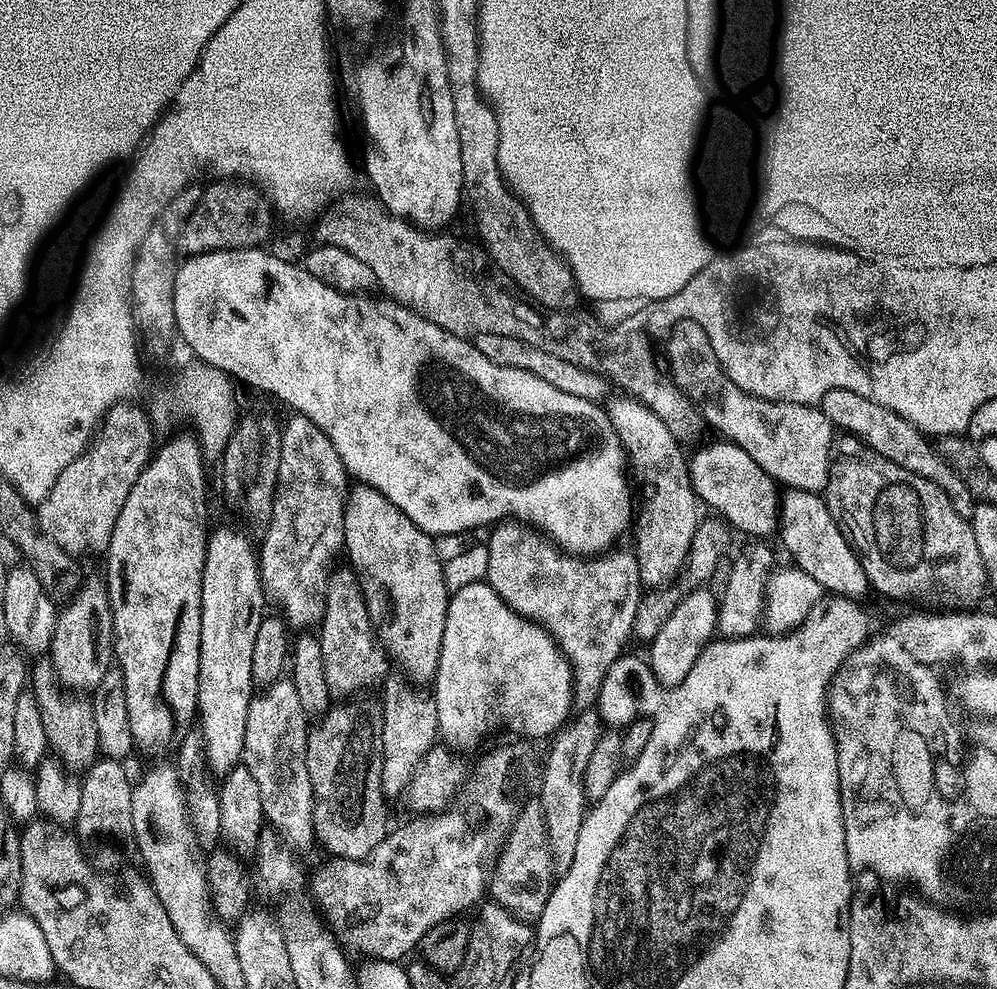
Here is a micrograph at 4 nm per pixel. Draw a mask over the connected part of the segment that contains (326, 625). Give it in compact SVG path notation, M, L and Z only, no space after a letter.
M337 567L328 579L318 639L322 646L322 662L326 666L326 686L333 697L352 696L355 692L364 692L367 688L379 689L383 685L389 675L390 661L374 635L360 583L351 567Z

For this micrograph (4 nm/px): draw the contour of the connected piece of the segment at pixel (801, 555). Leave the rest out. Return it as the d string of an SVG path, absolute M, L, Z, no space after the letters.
M791 489L781 499L780 539L794 558L795 567L810 574L823 591L831 595L860 600L871 589L864 563L845 534L839 521L833 518L828 503L819 493Z

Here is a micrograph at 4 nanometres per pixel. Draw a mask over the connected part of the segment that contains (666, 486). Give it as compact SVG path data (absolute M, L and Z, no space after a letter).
M613 399L606 411L629 452L631 463L633 460L641 478L649 484L644 510L638 514L637 526L639 520L640 524L634 555L638 562L641 585L652 590L664 589L676 583L684 570L695 530L702 521L701 509L698 507L696 491L692 488L692 476L688 473L685 449L676 441L674 434L666 430L666 422L662 422L662 418L658 418L651 408L639 400L624 399Z

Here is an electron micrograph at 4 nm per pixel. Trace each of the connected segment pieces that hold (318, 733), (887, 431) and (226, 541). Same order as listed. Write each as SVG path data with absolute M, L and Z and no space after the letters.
M333 707L319 721L320 724L311 729L308 734L308 745L306 746L306 770L310 774L310 786L312 787L312 831L318 844L328 851L327 855L341 860L364 860L369 854L383 842L386 833L389 831L388 812L384 809L386 797L382 790L382 722L379 718L363 720L352 708Z
M845 388L827 392L818 407L822 414L826 414L833 429L856 437L867 448L873 448L878 454L882 454L882 458L890 458L890 462L934 482L934 486L938 486L946 494L946 498L950 498L954 510L958 510L962 518L971 521L978 502L972 497L970 490L966 490L966 482L962 482L962 478L958 478L958 474L954 474L950 465L940 457L933 441L910 422L906 422L906 418L894 414L894 410L886 410L886 406L878 406L878 402L870 398L862 398L862 394L854 394L854 390Z
M220 528L208 538L202 570L202 630L196 710L198 731L207 767L223 778L241 763L248 706L254 699L250 657L258 626L266 615L260 584L258 552L240 532Z

